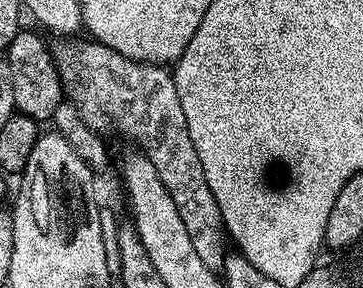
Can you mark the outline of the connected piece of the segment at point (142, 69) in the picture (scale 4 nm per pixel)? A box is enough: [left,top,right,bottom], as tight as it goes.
[52,36,228,271]

